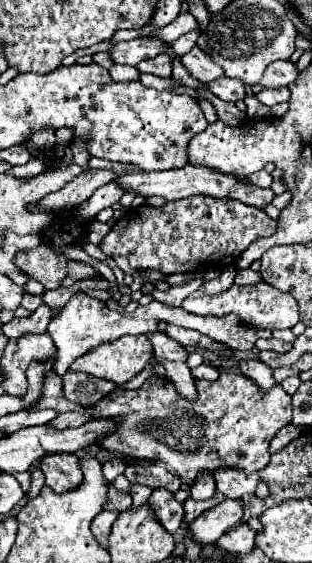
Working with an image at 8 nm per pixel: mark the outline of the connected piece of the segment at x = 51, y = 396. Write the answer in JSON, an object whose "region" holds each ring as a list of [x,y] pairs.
{"region":[[[50,370],[44,376],[44,386],[42,386],[42,396],[38,398],[36,406],[50,406],[58,414],[60,412],[80,412],[80,414],[92,414],[94,418],[106,418],[114,420],[116,428],[112,434],[106,434],[100,438],[100,446],[108,452],[128,456],[128,458],[150,458],[150,460],[160,460],[168,464],[172,472],[176,472],[184,480],[196,480],[198,476],[204,474],[214,474],[214,470],[220,468],[234,468],[244,474],[252,474],[256,470],[262,470],[268,464],[270,452],[270,440],[278,430],[288,426],[292,422],[292,404],[290,404],[290,394],[282,390],[282,386],[276,386],[276,390],[270,390],[268,394],[260,394],[248,378],[242,374],[230,374],[222,372],[218,380],[196,380],[196,392],[198,396],[194,400],[180,398],[174,382],[164,380],[162,382],[144,382],[136,390],[126,390],[126,388],[114,388],[108,396],[104,396],[96,406],[84,408],[80,404],[72,404],[64,398],[62,394],[62,378]]]}

